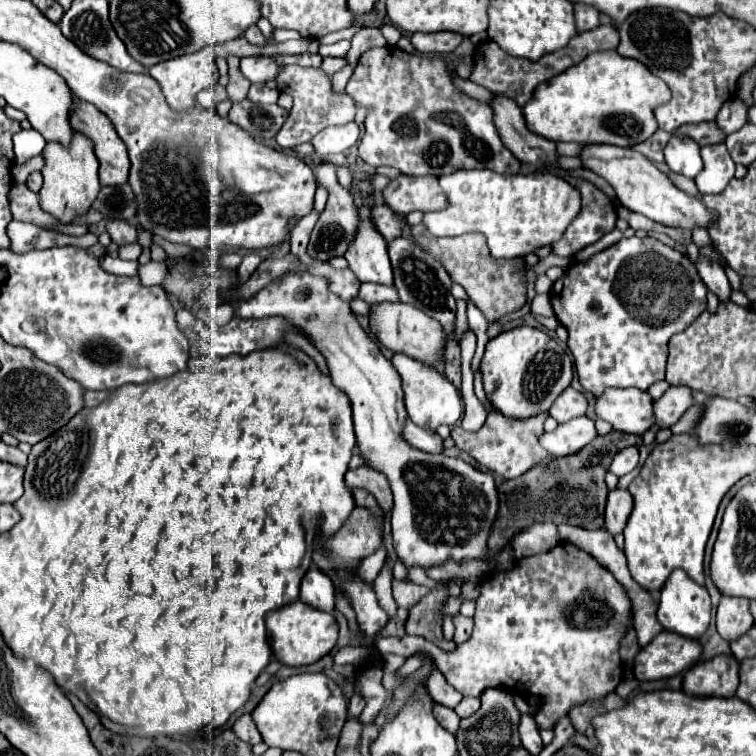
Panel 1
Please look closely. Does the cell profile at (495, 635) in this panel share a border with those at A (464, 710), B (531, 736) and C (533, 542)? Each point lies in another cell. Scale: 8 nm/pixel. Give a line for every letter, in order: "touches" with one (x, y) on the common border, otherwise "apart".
A: touches (472, 696)
B: touches (535, 722)
C: touches (540, 552)

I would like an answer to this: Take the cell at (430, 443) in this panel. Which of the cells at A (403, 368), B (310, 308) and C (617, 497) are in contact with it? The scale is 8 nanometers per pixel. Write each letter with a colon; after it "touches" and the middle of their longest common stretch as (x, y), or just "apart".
A: touches (420, 426)
B: touches (416, 446)
C: apart

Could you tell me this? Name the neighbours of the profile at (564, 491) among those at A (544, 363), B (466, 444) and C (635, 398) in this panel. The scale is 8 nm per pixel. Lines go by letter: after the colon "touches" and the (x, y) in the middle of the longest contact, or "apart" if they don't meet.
A: apart
B: touches (529, 470)
C: touches (627, 432)

